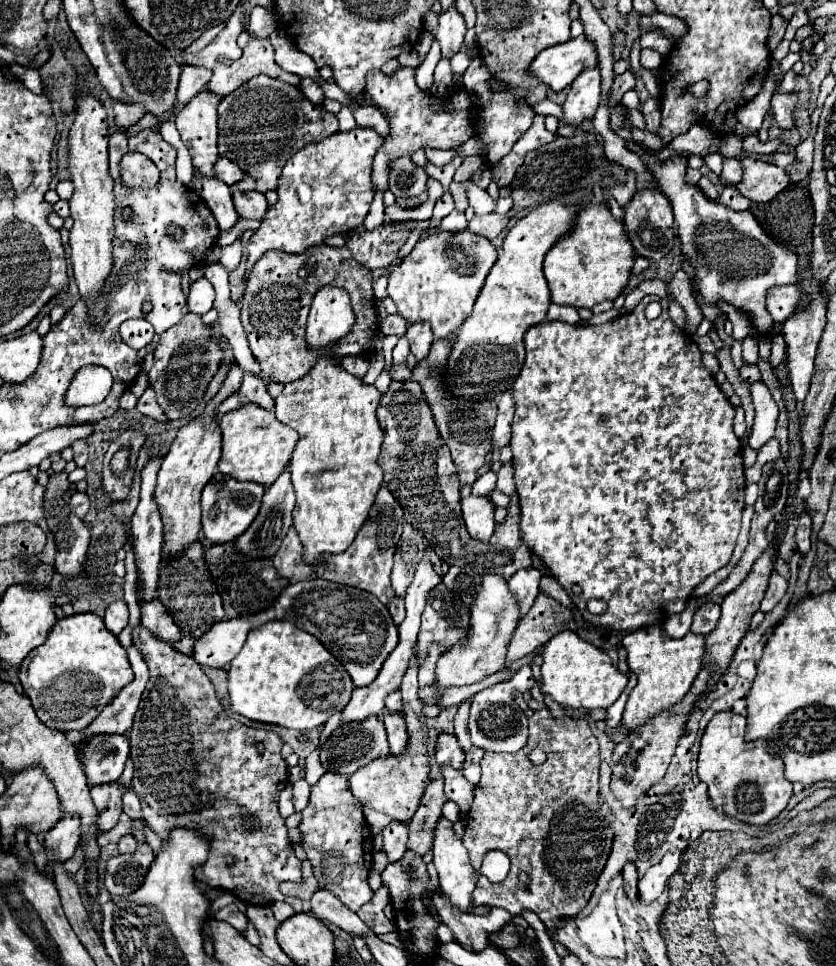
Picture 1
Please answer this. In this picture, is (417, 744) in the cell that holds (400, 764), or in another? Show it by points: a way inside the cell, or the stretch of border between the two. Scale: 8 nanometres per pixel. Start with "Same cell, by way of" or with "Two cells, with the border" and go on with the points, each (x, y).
Same cell, by way of (408, 755)

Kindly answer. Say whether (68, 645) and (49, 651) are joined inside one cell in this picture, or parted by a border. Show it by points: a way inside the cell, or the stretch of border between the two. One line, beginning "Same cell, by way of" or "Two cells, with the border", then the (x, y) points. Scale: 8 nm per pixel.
Same cell, by way of (58, 649)

